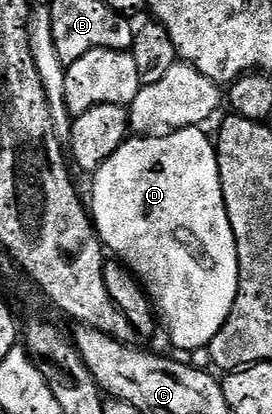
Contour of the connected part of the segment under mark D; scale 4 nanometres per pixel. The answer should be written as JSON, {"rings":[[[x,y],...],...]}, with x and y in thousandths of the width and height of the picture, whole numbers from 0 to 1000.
{"rings":[[[739,307],[665,309],[618,321],[614,329],[496,326],[489,333],[471,333],[438,353],[426,372],[412,372],[412,382],[397,382],[397,391],[382,391],[382,401],[368,401],[357,415],[342,418],[346,457],[331,464],[331,483],[324,473],[324,510],[346,534],[346,558],[357,560],[364,580],[401,606],[408,599],[434,616],[423,621],[522,679],[522,691],[537,698],[537,710],[588,766],[592,790],[596,783],[610,790],[629,826],[669,850],[713,850],[724,841],[768,843],[779,816],[809,807],[875,708],[875,606],[868,575],[853,565],[853,536],[838,536],[838,507],[824,498],[824,469],[809,449],[801,360],[790,341],[776,331],[768,338],[743,316]]]}

